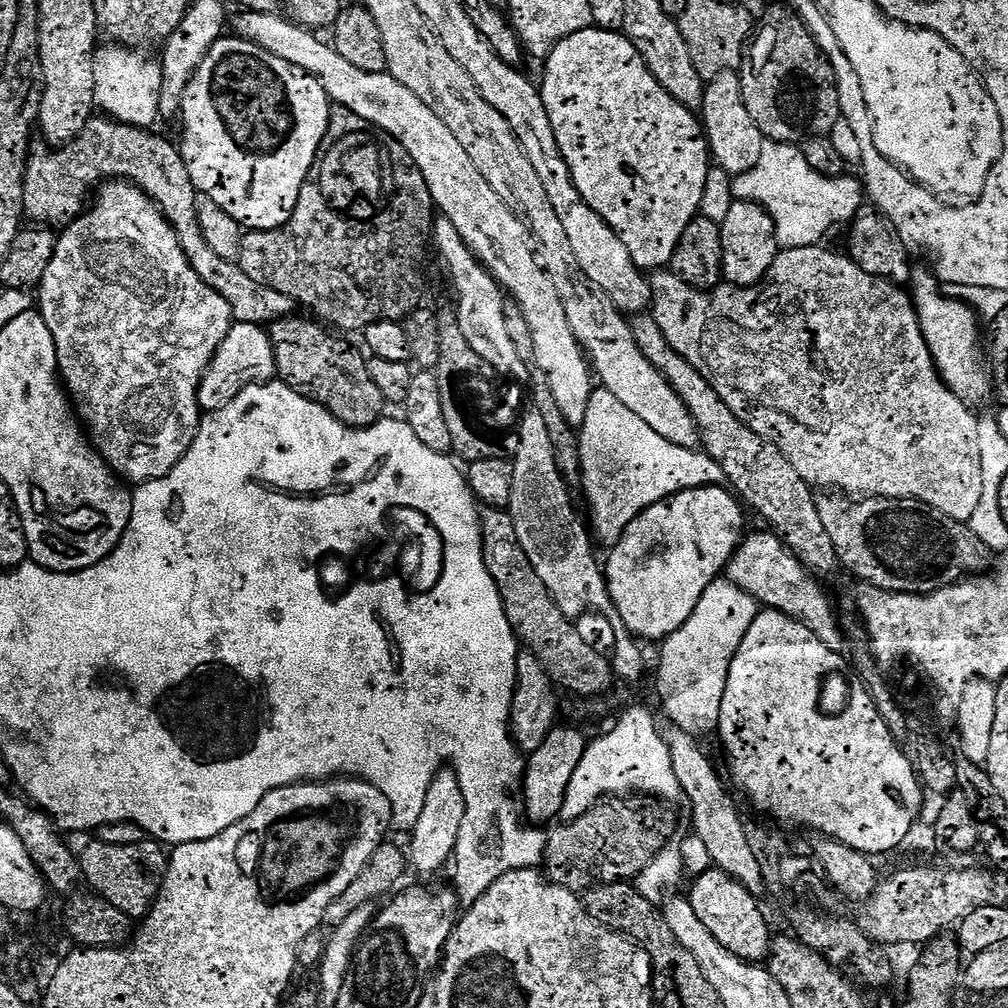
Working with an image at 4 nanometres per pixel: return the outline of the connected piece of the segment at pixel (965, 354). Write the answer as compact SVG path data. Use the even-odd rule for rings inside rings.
M920 270L913 271L912 278L910 281L910 295L912 298L913 304L916 306L916 313L918 314L918 318L920 319L920 325L922 326L922 334L926 338L926 342L930 346L930 354L934 358L934 362L936 363L936 369L940 371L940 377L943 378L944 384L949 388L950 391L955 393L960 400L964 401L965 404L969 406L977 406L976 404L980 404L984 399L989 395L990 397L994 392L994 381L992 378L992 373L990 371L989 365L986 363L986 352L982 347L982 340L980 344L980 324L976 321L976 312L971 308L968 304L963 304L960 300L951 300L948 296L943 296L942 293L942 285L939 280L936 279L935 275L931 271L925 270L925 272L920 272Z

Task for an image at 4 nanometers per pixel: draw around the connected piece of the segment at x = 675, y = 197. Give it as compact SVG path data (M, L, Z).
M595 26L582 30L578 34L570 34L570 38L560 40L558 46L548 56L544 68L544 84L539 85L540 97L546 106L546 114L550 118L550 126L554 126L554 138L558 142L558 150L574 178L574 186L578 186L578 194L588 203L596 213L622 238L622 246L630 250L634 262L641 270L664 270L672 263L674 246L678 246L678 238L682 238L682 230L690 226L690 222L698 215L702 202L702 190L706 190L706 178L710 167L710 149L708 137L697 113L693 109L682 106L665 88L660 85L658 78L654 78L646 62L638 54L638 50L627 36L620 32L606 32Z

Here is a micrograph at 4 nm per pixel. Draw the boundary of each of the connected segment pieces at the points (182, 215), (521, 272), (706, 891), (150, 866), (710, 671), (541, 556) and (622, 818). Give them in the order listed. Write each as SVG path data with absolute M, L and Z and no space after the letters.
M93 118L82 134L68 144L53 148L44 146L41 152L33 151L24 171L25 217L40 226L67 226L85 212L86 201L94 190L117 178L135 184L155 198L156 205L178 234L180 245L202 282L230 302L233 321L271 326L275 320L293 315L294 302L290 297L254 282L254 278L248 277L237 261L218 258L210 248L210 242L203 237L202 226L198 224L198 193L190 178L190 170L186 170L179 147L159 136L156 130L137 128L135 124L123 124L111 118Z
M250 10L239 14L233 28L235 35L244 40L254 41L263 49L270 50L275 57L282 58L283 61L290 62L291 65L296 65L315 76L333 103L352 109L366 122L390 133L404 147L406 154L414 158L418 170L422 170L422 178L426 178L426 186L430 190L433 205L438 209L439 215L454 222L454 226L458 226L458 234L462 234L466 246L476 255L476 259L488 269L489 274L499 282L505 293L523 310L526 322L530 325L530 334L534 338L534 354L538 358L538 368L546 374L550 392L554 394L554 400L558 402L558 408L562 410L566 422L570 422L570 426L578 430L586 418L586 406L590 402L590 394L594 387L594 373L590 361L574 338L570 322L566 322L564 303L562 298L558 298L558 290L554 290L554 282L550 282L550 278L544 273L544 267L536 258L534 241L528 227L514 215L510 206L506 206L506 202L502 202L502 198L498 198L494 186L490 186L490 182L482 178L478 166L474 166L470 154L466 154L458 138L454 138L450 126L446 126L446 122L442 122L442 118L438 118L438 114L434 114L434 110L430 110L430 106L426 106L426 102L422 102L418 94L402 86L402 82L398 82L387 72L370 72L351 65L342 54L338 54L336 48L316 37L319 35L290 18L282 18L281 13Z
M709 867L709 872L704 872L692 884L692 893L687 893L686 899L694 906L694 914L698 914L698 922L702 922L702 926L706 926L706 930L710 930L710 934L714 934L714 938L718 938L718 942L722 942L722 946L726 946L726 950L730 954L734 954L740 960L749 962L764 962L768 958L768 949L772 947L774 932L768 929L768 920L764 917L764 912L760 909L757 897L750 890L746 890L746 886L742 886L734 878L730 878L730 874L720 871L719 868Z
M145 838L142 843L134 846L114 846L110 842L97 839L93 839L91 843L86 845L84 853L81 851L78 856L83 879L88 879L88 884L92 887L89 889L106 902L110 902L110 906L118 906L118 910L130 917L147 916L164 888L169 853L151 838Z
M717 578L698 598L694 614L674 634L659 645L660 669L656 672L656 692L668 711L671 723L691 736L703 738L717 727L724 679L730 662L746 638L758 611L758 602L745 588L739 588L727 578Z
M529 410L525 416L519 417L518 431L520 441L512 460L514 486L510 490L506 511L512 516L514 530L518 530L522 550L526 550L526 558L530 558L538 578L546 582L546 590L550 590L562 614L577 618L583 612L601 612L608 619L612 636L616 639L616 656L611 657L613 673L619 679L621 676L624 680L640 680L644 676L644 652L612 604L605 569L601 561L600 564L596 561L596 552L592 549L589 525L580 521L572 505L573 493L554 462L554 446L550 446L546 421L540 412Z
M643 794L609 796L597 800L593 808L586 810L586 814L561 823L561 828L553 827L548 832L543 871L553 884L560 884L577 894L583 894L598 884L635 881L635 876L642 875L644 871L647 873L657 854L675 841L672 839L676 836L676 812L672 808L675 807L669 801Z

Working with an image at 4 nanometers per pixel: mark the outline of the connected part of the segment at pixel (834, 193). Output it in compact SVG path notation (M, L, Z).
M766 142L758 162L742 174L732 176L732 195L737 200L760 204L774 218L776 243L781 249L819 245L835 224L847 225L865 207L863 183L851 174L823 176L810 170L810 162L795 144Z

